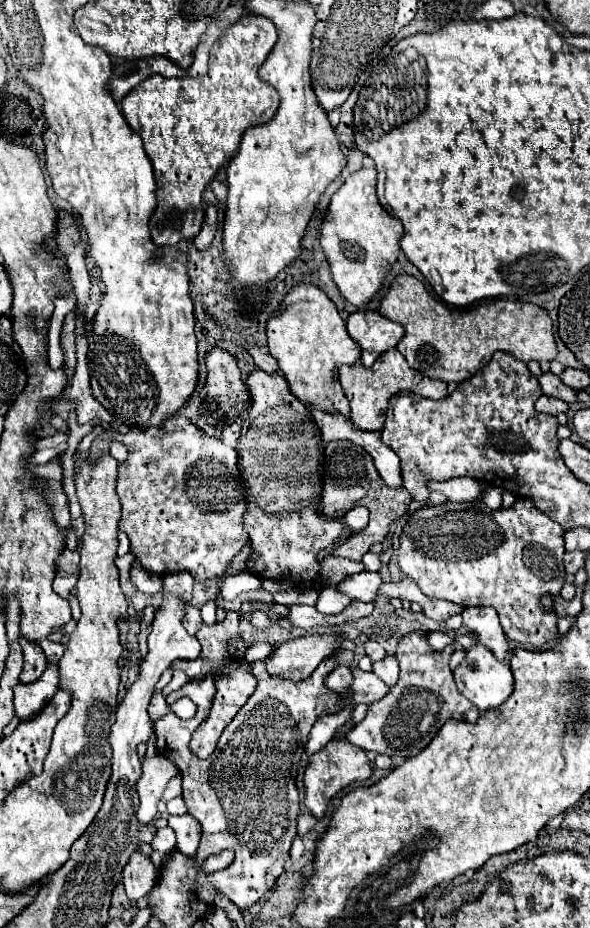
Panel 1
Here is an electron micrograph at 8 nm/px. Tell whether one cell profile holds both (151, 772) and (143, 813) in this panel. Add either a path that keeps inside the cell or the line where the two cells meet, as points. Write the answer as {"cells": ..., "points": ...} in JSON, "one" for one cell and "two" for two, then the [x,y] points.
{"cells":"one","points":[[145,793]]}

